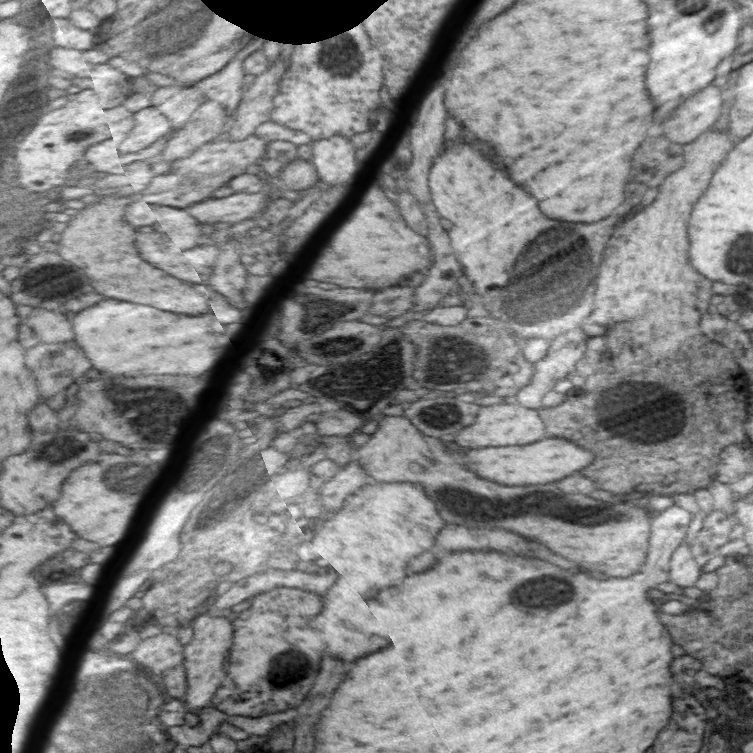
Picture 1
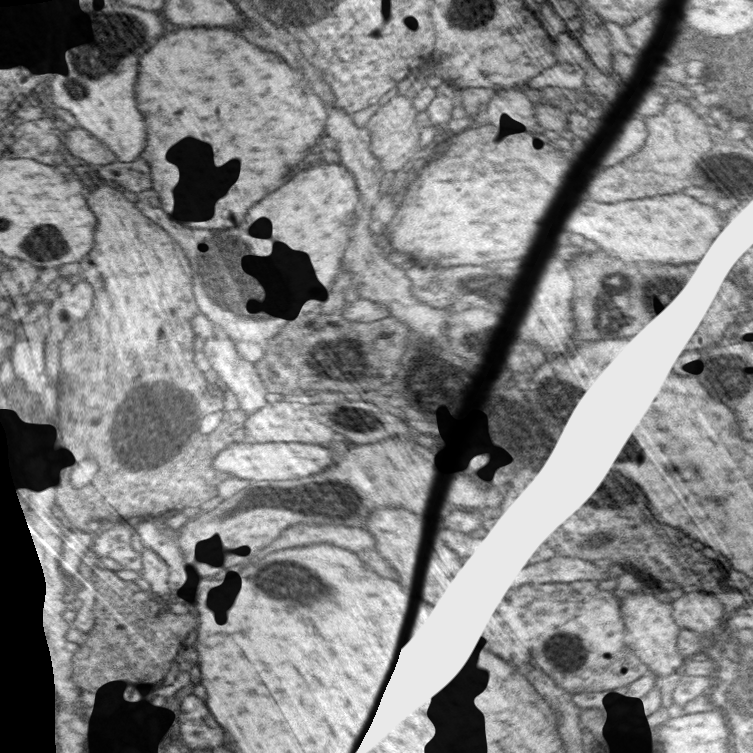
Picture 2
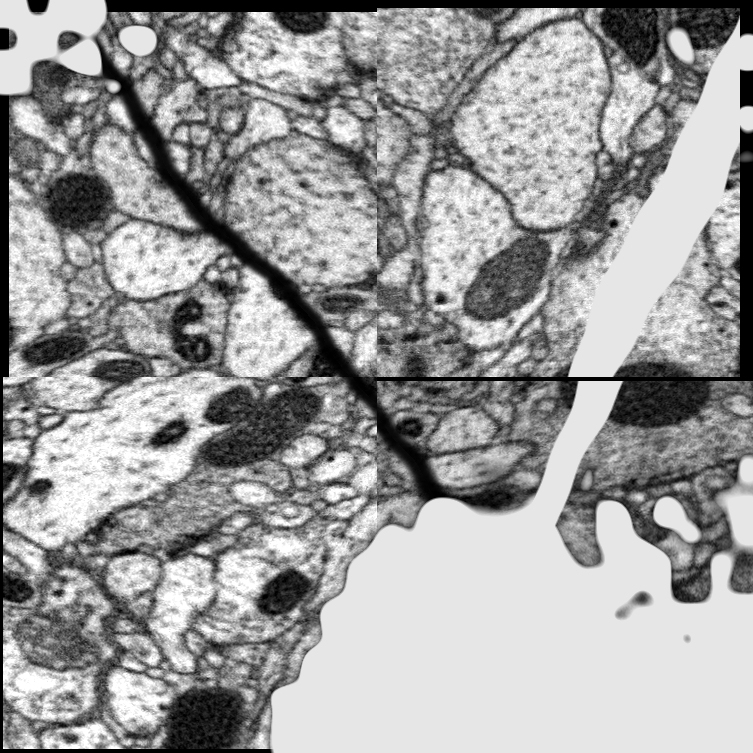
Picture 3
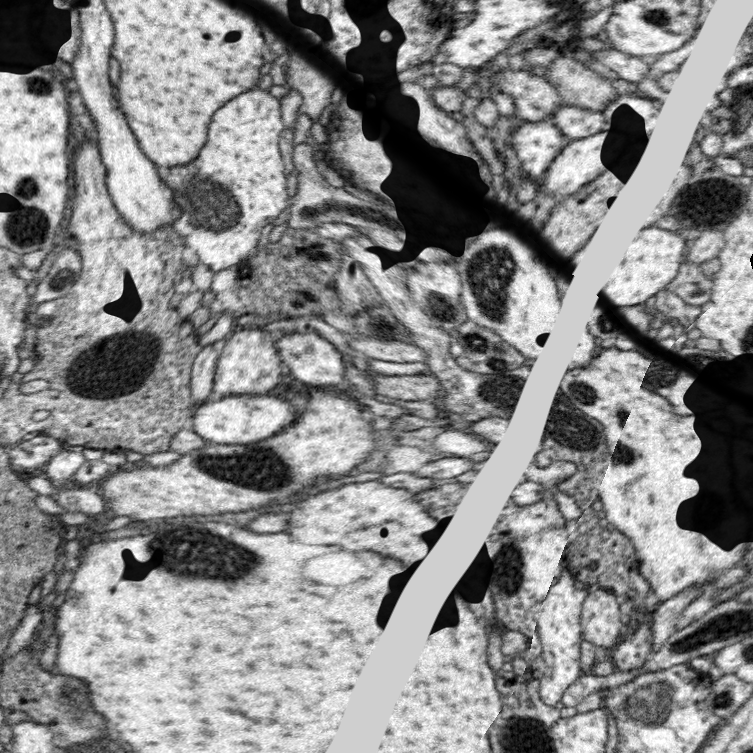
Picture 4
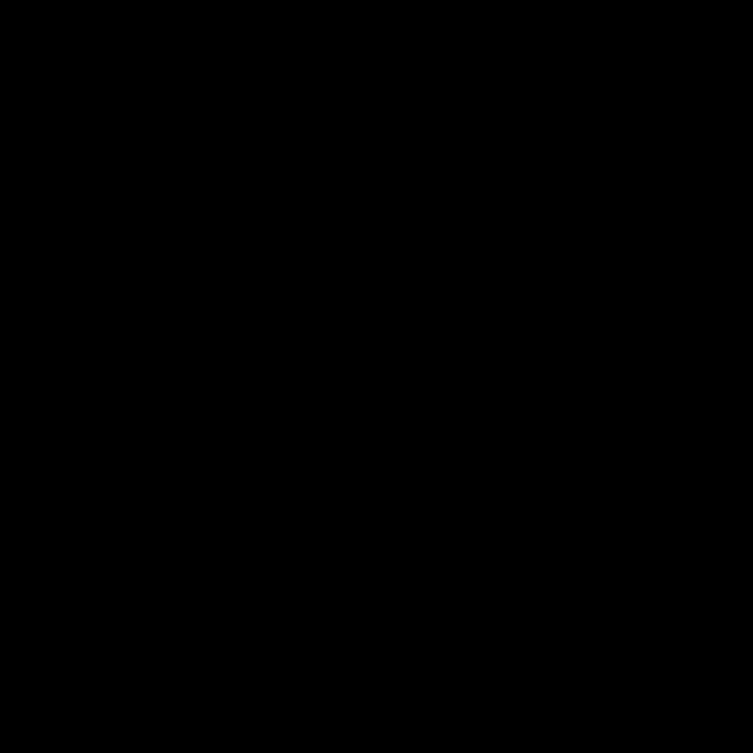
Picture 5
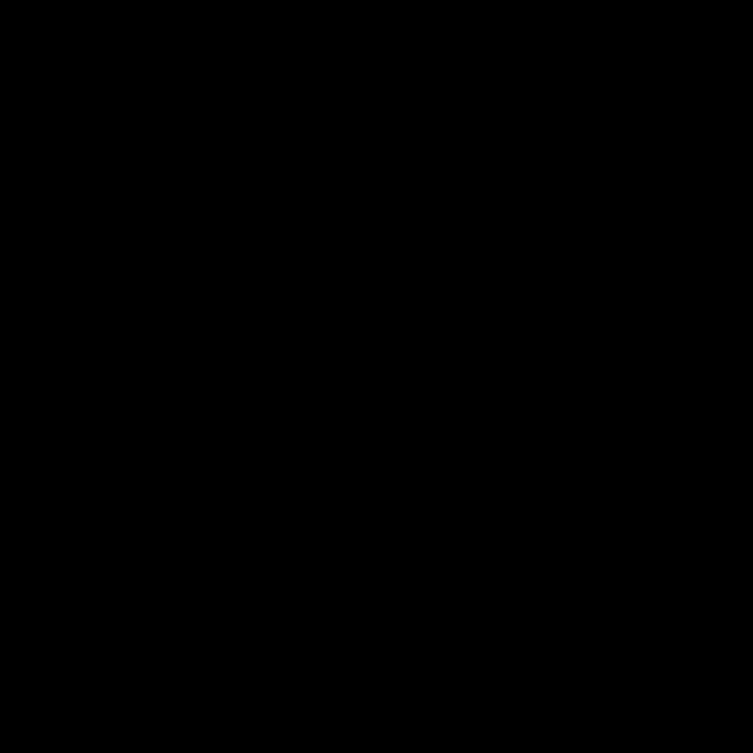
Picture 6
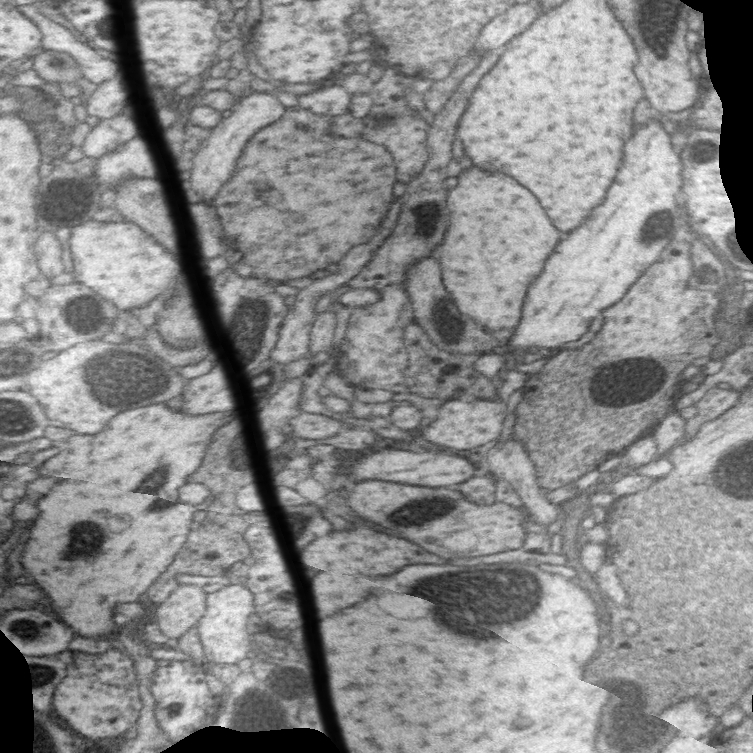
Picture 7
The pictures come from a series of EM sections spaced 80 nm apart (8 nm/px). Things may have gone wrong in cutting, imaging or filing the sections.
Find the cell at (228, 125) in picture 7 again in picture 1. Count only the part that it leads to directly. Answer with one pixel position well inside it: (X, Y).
(333, 160)

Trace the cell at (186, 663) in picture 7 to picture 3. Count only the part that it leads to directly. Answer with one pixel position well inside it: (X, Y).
(138, 703)

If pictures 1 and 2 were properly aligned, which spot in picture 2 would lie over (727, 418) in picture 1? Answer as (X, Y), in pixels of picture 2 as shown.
(80, 460)

